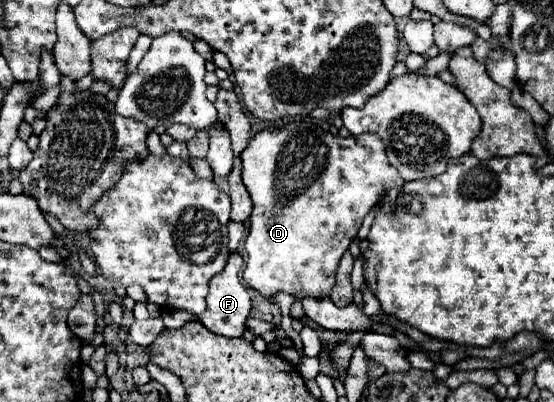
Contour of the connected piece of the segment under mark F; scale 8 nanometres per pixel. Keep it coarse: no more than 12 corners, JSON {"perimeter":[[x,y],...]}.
{"perimeter":[[233,252],[211,278],[201,324],[219,336],[243,336],[251,312]]}

